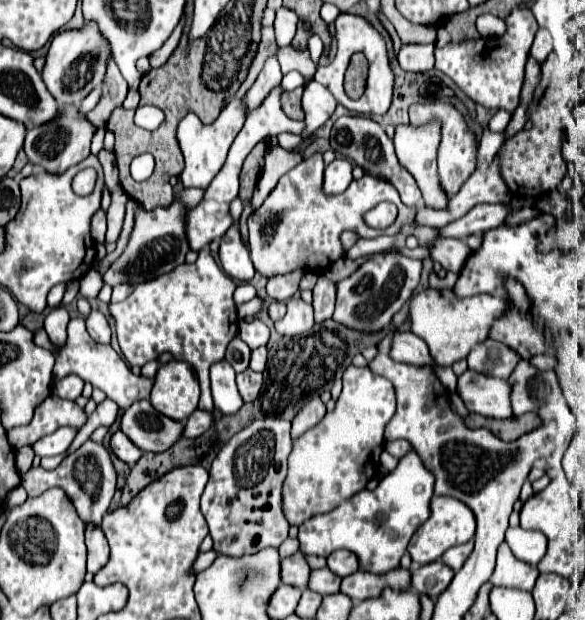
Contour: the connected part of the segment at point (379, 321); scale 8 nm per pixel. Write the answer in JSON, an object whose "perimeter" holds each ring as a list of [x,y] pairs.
{"perimeter":[[[378,253],[374,259],[364,263],[356,273],[348,279],[338,283],[338,297],[336,297],[336,311],[334,321],[360,331],[360,333],[378,333],[386,329],[392,317],[410,301],[414,295],[422,273],[422,261],[408,259],[392,253]]]}

